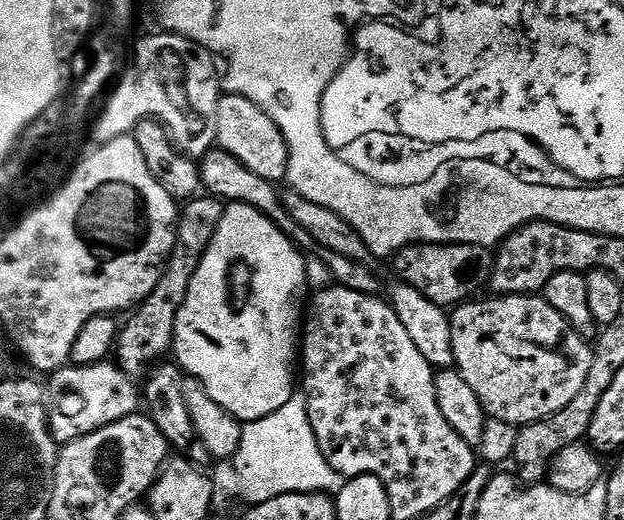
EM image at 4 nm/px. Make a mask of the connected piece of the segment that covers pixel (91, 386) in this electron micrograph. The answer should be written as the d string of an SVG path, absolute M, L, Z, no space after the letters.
M110 361L92 366L62 366L50 375L48 382L51 383L45 386L47 416L51 436L59 444L77 440L141 410L141 390L138 385L135 387L136 379Z

